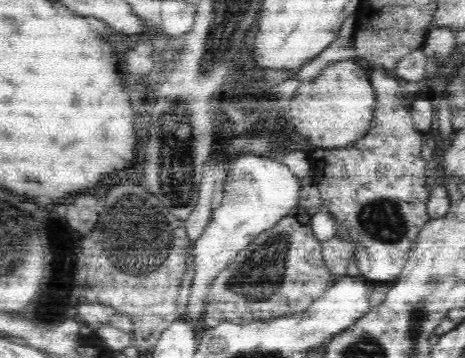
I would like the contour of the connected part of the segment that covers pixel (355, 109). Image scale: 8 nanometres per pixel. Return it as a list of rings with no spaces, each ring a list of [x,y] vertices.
[[[347,59],[327,66],[315,80],[299,84],[289,114],[311,149],[341,148],[366,136],[375,114],[375,89],[368,74],[354,59]]]

